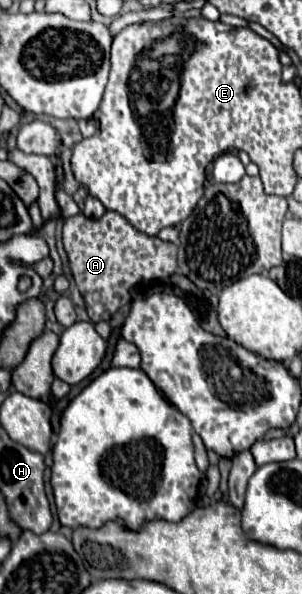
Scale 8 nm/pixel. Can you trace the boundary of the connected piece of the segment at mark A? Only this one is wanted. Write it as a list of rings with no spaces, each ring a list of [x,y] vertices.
[[[105,211],[99,219],[89,219],[83,213],[65,219],[63,245],[69,255],[73,279],[87,303],[87,313],[93,323],[109,321],[123,305],[129,303],[129,291],[137,283],[167,279],[175,273],[175,245],[159,237],[143,237],[131,229],[119,213]]]

